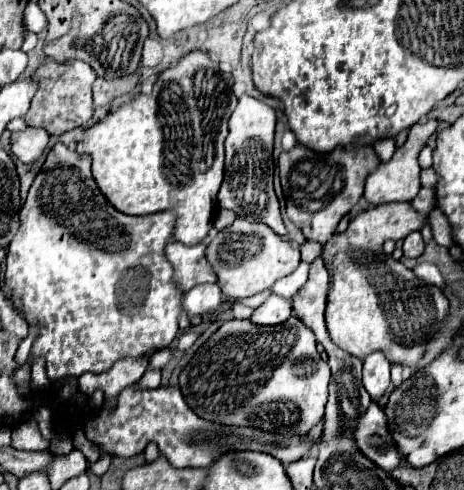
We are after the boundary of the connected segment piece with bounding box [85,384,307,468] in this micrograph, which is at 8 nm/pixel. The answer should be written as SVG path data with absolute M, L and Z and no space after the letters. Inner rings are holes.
M137 384L125 388L117 398L117 410L113 414L107 414L105 408L101 408L95 416L97 428L85 426L85 434L93 438L97 444L101 444L109 454L115 456L135 456L145 450L149 442L157 442L161 454L167 456L167 460L175 468L205 468L213 462L213 458L225 454L225 452L237 452L237 450L257 450L271 454L279 458L281 462L293 462L307 454L305 440L289 438L285 440L289 446L281 446L281 438L275 438L263 430L257 428L235 428L235 426L221 426L215 422L207 422L199 418L183 400L181 392L177 388L165 388L159 386L155 390L143 390ZM283 448L293 448L287 454ZM285 454L283 458L279 456Z

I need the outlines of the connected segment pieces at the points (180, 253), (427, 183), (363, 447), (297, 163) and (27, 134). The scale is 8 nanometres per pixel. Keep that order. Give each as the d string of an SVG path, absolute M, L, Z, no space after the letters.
M181 242L167 244L165 254L169 256L169 262L177 272L177 282L181 282L183 292L191 290L197 284L217 282L213 266L209 266L209 260L205 258L205 250L207 250L205 242L195 246L185 246Z
M433 166L421 170L421 184L423 184L425 188L431 188L431 190L437 188L437 172L435 172Z
M375 402L359 418L355 440L359 450L385 472L393 472L405 462L403 454L399 454L397 444L393 442L393 436L389 434L385 412Z
M297 144L293 150L283 152L279 156L279 176L281 176L281 186L283 186L283 192L285 192L289 220L297 228L301 228L301 232L305 234L305 238L309 242L325 244L335 234L335 228L337 228L339 220L343 216L347 216L349 210L359 202L359 198L363 196L365 178L379 164L381 164L381 160L379 160L379 156L375 154L375 150L371 146L351 146L349 150L347 148L335 148L333 152L317 154L317 152L311 152L309 148L305 148L305 146Z
M27 128L23 132L11 134L11 152L25 164L41 158L49 142L49 134L41 128Z

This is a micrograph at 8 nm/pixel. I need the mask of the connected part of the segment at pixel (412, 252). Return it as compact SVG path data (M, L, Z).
M411 232L403 240L403 256L407 256L407 258L419 258L423 248L425 248L425 242L423 242L421 232Z

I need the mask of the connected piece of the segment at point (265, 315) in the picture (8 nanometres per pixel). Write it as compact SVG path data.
M271 296L267 302L263 302L251 314L251 322L261 324L261 326L275 326L275 324L281 324L281 322L289 320L291 314L293 314L293 304L287 298Z

